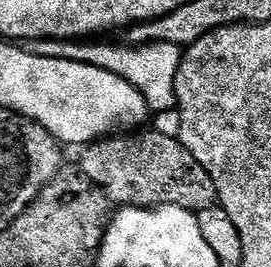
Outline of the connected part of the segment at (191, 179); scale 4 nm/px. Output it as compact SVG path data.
M159 131L142 133L124 133L114 137L100 139L90 145L84 146L83 163L81 170L97 185L112 204L124 207L183 207L186 211L196 213L204 211L207 207L216 206L217 192L215 182L209 173L199 164L197 157L185 149L174 134L162 135Z

